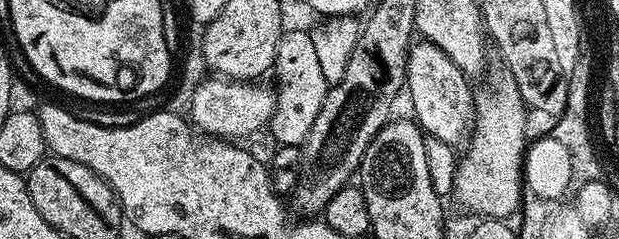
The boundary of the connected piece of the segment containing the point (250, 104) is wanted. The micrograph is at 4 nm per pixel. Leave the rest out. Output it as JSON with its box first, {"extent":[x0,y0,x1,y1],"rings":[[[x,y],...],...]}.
{"extent":[189,77,275,141],"rings":[[[222,77],[204,78],[190,92],[189,119],[202,134],[224,141],[243,141],[249,135],[264,130],[275,112],[275,91],[259,87],[255,81],[236,81]]]}

